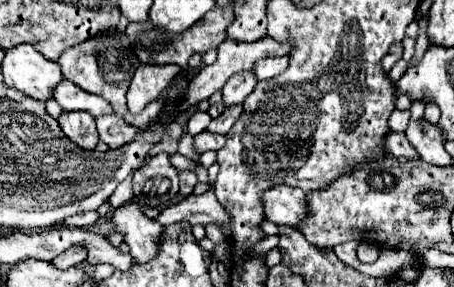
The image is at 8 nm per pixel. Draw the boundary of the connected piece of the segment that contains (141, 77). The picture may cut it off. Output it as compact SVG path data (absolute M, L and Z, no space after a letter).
M175 64L139 65L127 91L129 111L139 113L151 101L155 101L169 87L169 83L179 71L181 67Z

